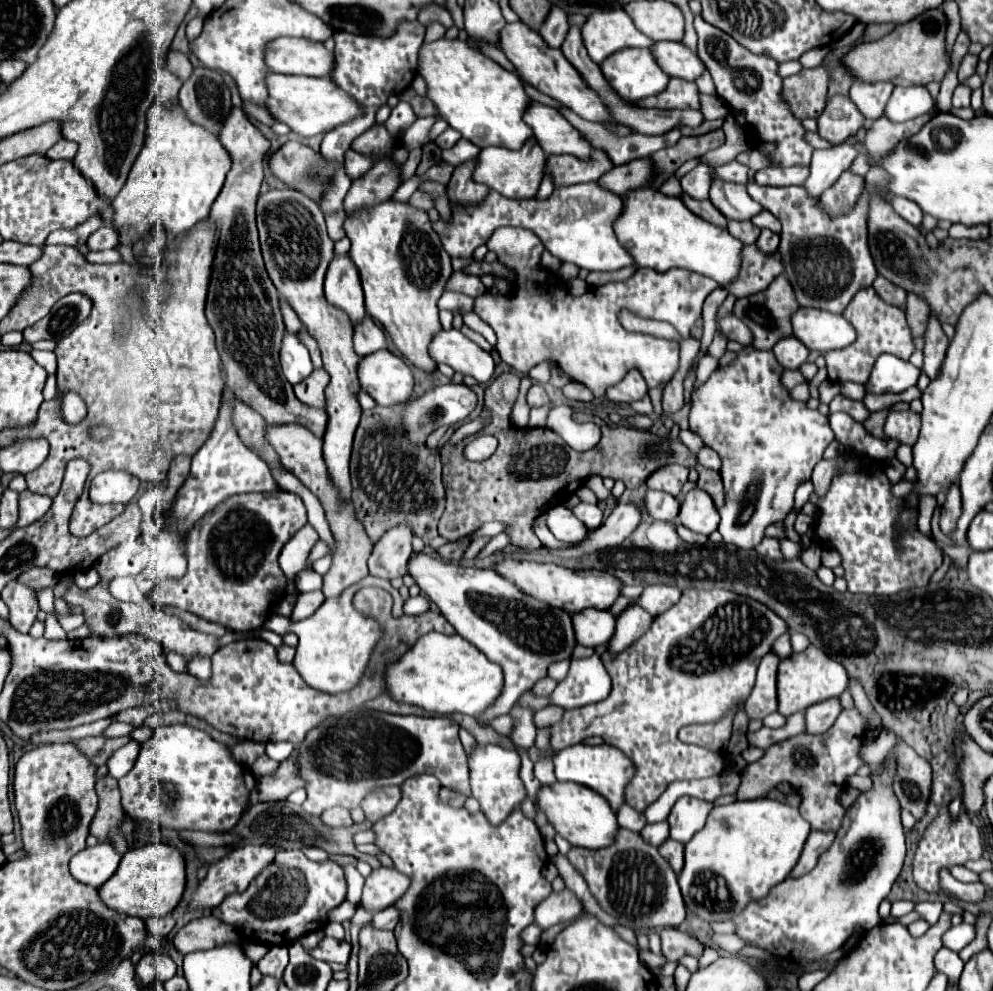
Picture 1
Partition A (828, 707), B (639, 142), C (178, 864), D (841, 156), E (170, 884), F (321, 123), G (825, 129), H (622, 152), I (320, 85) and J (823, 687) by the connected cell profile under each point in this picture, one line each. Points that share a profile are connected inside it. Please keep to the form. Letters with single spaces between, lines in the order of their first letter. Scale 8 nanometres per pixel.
A
B H
C E
D
F I
G
J

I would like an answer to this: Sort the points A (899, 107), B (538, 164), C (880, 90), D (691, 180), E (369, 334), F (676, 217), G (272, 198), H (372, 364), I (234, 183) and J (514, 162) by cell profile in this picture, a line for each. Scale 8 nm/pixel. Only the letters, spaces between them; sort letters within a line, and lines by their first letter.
A
B J
C
D
E
F
G
H
I

